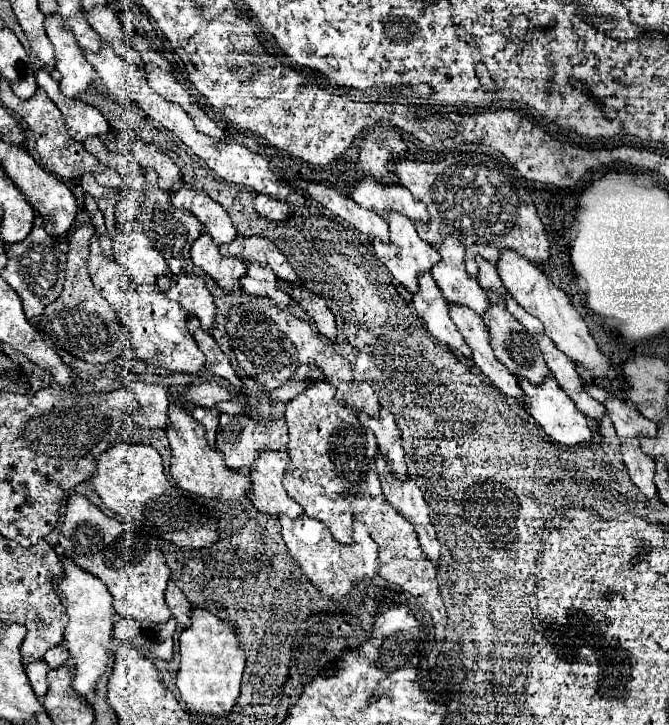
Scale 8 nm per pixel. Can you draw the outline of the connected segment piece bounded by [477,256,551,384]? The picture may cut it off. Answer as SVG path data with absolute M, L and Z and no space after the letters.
M477 256L477 264L479 264L479 286L485 290L485 294L489 296L489 302L491 302L491 308L489 312L483 316L483 322L491 334L491 348L495 352L495 358L509 368L511 374L515 374L517 378L527 378L531 384L539 384L543 382L545 378L551 376L551 372L547 370L547 364L543 360L543 354L535 342L535 338L531 334L527 334L527 330L523 330L523 326L509 314L507 306L505 306L505 296L507 296L507 290L497 274L497 268L493 264L489 264L485 258L479 258Z

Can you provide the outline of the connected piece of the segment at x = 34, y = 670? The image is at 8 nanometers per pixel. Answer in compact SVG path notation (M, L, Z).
M39 660L39 662L31 662L25 670L27 670L29 682L31 682L31 686L33 686L35 694L37 694L37 700L41 702L43 696L45 696L45 692L47 692L47 688L49 688L49 684L47 684L49 666L43 660Z

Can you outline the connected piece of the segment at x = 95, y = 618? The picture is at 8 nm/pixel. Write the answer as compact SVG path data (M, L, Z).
M63 558L63 566L65 576L55 582L55 590L69 614L69 622L65 626L65 646L75 660L73 688L89 702L89 706L93 706L95 686L109 666L109 648L115 634L115 608L107 586L99 578L75 566L69 558Z

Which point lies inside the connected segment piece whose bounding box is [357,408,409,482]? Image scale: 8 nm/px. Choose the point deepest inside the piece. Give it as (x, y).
(388, 436)

